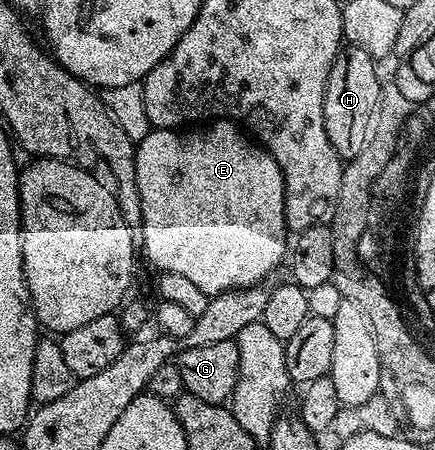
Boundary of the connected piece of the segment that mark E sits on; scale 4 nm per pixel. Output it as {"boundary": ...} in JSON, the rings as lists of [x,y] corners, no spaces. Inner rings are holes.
{"boundary":[[[215,119],[202,127],[191,127],[186,131],[179,129],[152,128],[135,146],[137,163],[137,191],[141,195],[143,220],[141,230],[141,253],[147,256],[149,264],[159,273],[176,273],[186,275],[196,287],[201,287],[209,295],[228,293],[230,289],[250,289],[263,283],[263,280],[278,267],[284,264],[289,253],[289,230],[285,223],[285,179],[281,167],[269,155],[262,145],[256,143],[236,122],[230,119]]]}

